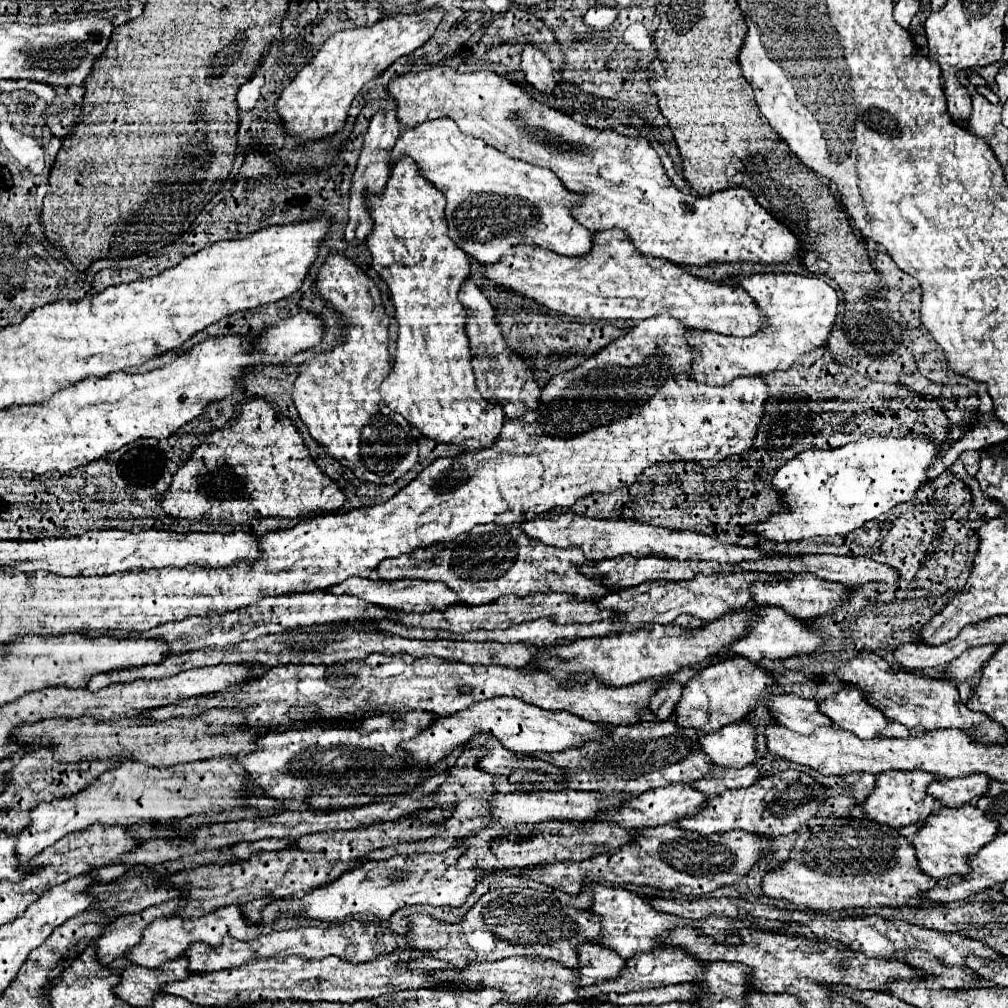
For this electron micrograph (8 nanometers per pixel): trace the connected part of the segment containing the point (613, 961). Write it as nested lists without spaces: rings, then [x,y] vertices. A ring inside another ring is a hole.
[[[595,943],[579,945],[577,957],[579,957],[579,965],[577,965],[579,987],[593,985],[605,979],[615,979],[625,965],[625,961],[615,951]]]

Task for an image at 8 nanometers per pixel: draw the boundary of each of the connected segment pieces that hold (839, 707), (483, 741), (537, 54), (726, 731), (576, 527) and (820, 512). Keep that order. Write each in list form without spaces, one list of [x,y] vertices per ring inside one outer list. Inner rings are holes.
[[[843,687],[819,701],[819,709],[835,721],[837,727],[855,733],[859,739],[873,739],[887,725],[887,717],[869,705],[863,693],[855,687]]]
[[[481,735],[481,737],[477,737],[477,741],[469,743],[467,747],[485,747],[485,749],[489,749],[489,755],[479,761],[479,767],[487,773],[493,773],[493,775],[503,773],[505,767],[507,769],[537,769],[537,771],[545,771],[545,773],[563,775],[561,769],[557,769],[555,765],[545,763],[541,759],[523,759],[523,761],[515,759],[515,753],[507,751],[495,737],[487,737],[487,735],[483,737]]]
[[[525,45],[523,47],[521,71],[525,73],[525,81],[531,87],[541,91],[543,95],[553,93],[553,89],[557,85],[555,69],[553,69],[551,61],[545,57],[545,53],[539,47],[535,47],[535,45]]]
[[[731,723],[719,731],[699,737],[701,751],[709,757],[709,763],[719,767],[741,769],[757,757],[755,747],[755,725],[751,723]]]
[[[561,513],[547,519],[533,519],[519,525],[529,537],[539,539],[545,545],[553,547],[579,547],[583,549],[585,557],[589,561],[601,561],[601,559],[613,559],[619,555],[631,555],[631,557],[663,557],[663,559],[707,559],[717,563],[739,563],[739,561],[755,561],[759,557],[765,557],[765,551],[749,549],[749,547],[737,547],[737,545],[723,545],[715,537],[701,535],[701,533],[689,533],[689,531],[671,531],[663,527],[649,527],[637,521],[605,521],[605,519],[589,519],[579,517],[575,513]]]
[[[863,437],[829,451],[803,451],[775,471],[769,487],[777,491],[783,511],[755,521],[747,531],[769,541],[799,541],[815,535],[847,535],[865,521],[877,519],[893,505],[907,501],[925,483],[925,469],[939,455],[941,445],[929,437]]]

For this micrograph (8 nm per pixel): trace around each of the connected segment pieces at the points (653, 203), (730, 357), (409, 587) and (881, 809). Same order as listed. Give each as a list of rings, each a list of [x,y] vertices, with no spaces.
[[[437,65],[419,73],[405,73],[387,83],[389,95],[397,105],[397,119],[405,127],[417,127],[425,121],[449,117],[453,119],[465,135],[483,139],[487,145],[507,153],[513,159],[527,161],[533,165],[549,167],[565,185],[567,191],[583,195],[571,215],[591,233],[603,229],[621,229],[633,245],[647,255],[667,259],[675,265],[707,265],[711,261],[753,261],[779,265],[799,255],[799,239],[779,221],[773,219],[745,187],[733,187],[709,197],[693,197],[679,191],[667,177],[657,151],[643,137],[621,135],[611,129],[593,129],[589,125],[577,123],[567,113],[549,107],[547,103],[535,101],[521,85],[493,71],[459,73],[449,65]]]
[[[741,273],[735,275],[735,287],[747,289],[749,297],[759,305],[767,319],[767,327],[757,331],[751,337],[729,337],[729,335],[719,335],[712,331],[692,330],[685,333],[685,341],[691,349],[699,353],[697,359],[691,361],[691,377],[697,381],[703,381],[707,385],[725,385],[737,377],[747,377],[747,375],[765,375],[771,371],[781,371],[789,369],[789,365],[795,363],[795,359],[815,347],[821,347],[827,343],[827,337],[831,333],[831,327],[835,323],[837,315],[837,293],[831,285],[827,285],[819,277],[805,277],[805,275],[795,275],[795,273]]]
[[[349,577],[341,585],[335,585],[327,589],[333,595],[355,595],[361,597],[373,605],[381,605],[387,609],[395,611],[405,611],[405,613],[429,613],[433,609],[441,611],[447,609],[449,605],[459,605],[463,603],[457,593],[453,593],[445,583],[433,583],[433,581],[415,581],[415,579],[399,579],[399,581],[373,581],[373,579],[363,579],[363,577]]]
[[[887,771],[877,777],[877,785],[873,793],[863,803],[863,813],[867,815],[869,821],[875,821],[879,825],[889,825],[893,829],[913,825],[917,821],[927,819],[935,811],[935,799],[927,795],[927,785],[937,779],[931,773],[925,771]]]

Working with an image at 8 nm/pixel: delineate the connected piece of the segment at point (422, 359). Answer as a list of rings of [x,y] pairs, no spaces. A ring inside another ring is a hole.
[[[401,157],[391,169],[385,191],[377,197],[369,197],[369,209],[373,217],[373,231],[367,237],[367,247],[373,257],[373,269],[389,285],[399,323],[395,363],[387,379],[381,383],[381,395],[393,411],[403,415],[425,437],[437,443],[453,443],[465,447],[467,451],[487,449],[499,437],[505,413],[499,405],[483,399],[475,385],[471,367],[473,355],[465,333],[467,313],[459,303],[459,289],[469,277],[471,259],[447,235],[447,221],[443,215],[445,195],[419,175],[413,159]]]

